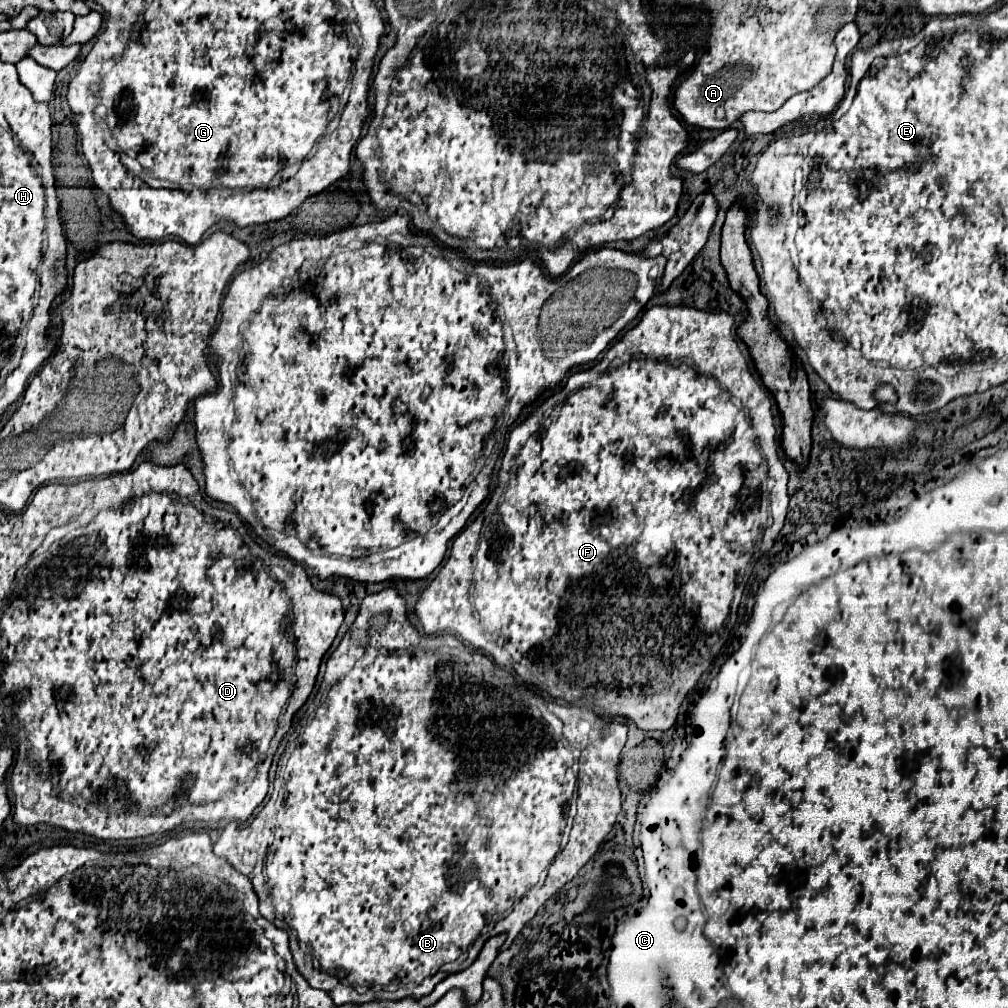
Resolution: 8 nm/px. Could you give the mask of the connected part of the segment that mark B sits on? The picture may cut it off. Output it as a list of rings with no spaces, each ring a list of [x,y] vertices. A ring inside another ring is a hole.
[[[389,587],[389,588],[386,588],[386,589],[382,589],[382,591],[380,591],[380,593],[372,593],[372,595],[368,595],[368,597],[366,597],[366,599],[364,599],[364,601],[362,601],[362,605],[360,605],[360,611],[358,611],[358,617],[356,617],[356,621],[354,621],[354,623],[352,623],[352,627],[350,627],[350,631],[348,631],[348,633],[346,633],[346,635],[344,635],[344,639],[342,639],[342,641],[340,641],[340,645],[338,645],[338,647],[336,647],[336,651],[334,651],[334,653],[332,653],[332,655],[330,655],[330,659],[328,659],[328,665],[326,665],[326,673],[324,673],[324,681],[322,681],[322,685],[320,685],[320,689],[322,689],[322,699],[320,699],[320,691],[318,691],[318,693],[316,693],[316,699],[314,699],[314,703],[312,703],[312,704],[311,704],[311,705],[310,705],[310,707],[309,707],[309,709],[308,709],[308,710],[307,710],[307,711],[306,711],[306,713],[305,713],[305,714],[304,714],[304,716],[303,716],[303,717],[302,717],[302,718],[301,718],[301,720],[300,720],[300,725],[299,725],[299,726],[298,726],[298,727],[297,727],[297,728],[296,728],[296,729],[295,729],[295,730],[294,730],[294,731],[293,731],[293,732],[292,732],[292,733],[291,733],[291,736],[290,736],[290,738],[289,738],[289,747],[288,747],[288,748],[286,748],[286,750],[285,750],[285,752],[284,752],[284,753],[283,753],[283,754],[284,754],[284,755],[282,755],[282,756],[281,756],[281,758],[280,758],[280,760],[279,760],[279,762],[278,762],[278,767],[277,767],[277,771],[276,771],[276,776],[275,776],[275,780],[274,780],[274,783],[273,783],[273,786],[274,786],[274,788],[273,788],[273,790],[275,790],[275,791],[274,791],[274,792],[273,792],[273,794],[272,794],[272,796],[271,796],[271,799],[270,799],[270,801],[269,801],[269,802],[268,802],[268,803],[267,803],[267,804],[266,804],[266,805],[265,805],[265,806],[264,806],[264,808],[263,808],[263,809],[262,809],[262,810],[261,810],[261,811],[260,811],[260,813],[259,813],[259,814],[258,814],[258,815],[257,815],[257,816],[256,816],[256,817],[255,817],[255,818],[254,818],[254,820],[253,820],[253,822],[252,822],[252,823],[244,823],[244,825],[238,825],[238,823],[230,823],[230,825],[226,825],[226,829],[224,829],[224,831],[222,831],[222,835],[220,835],[220,839],[218,839],[218,841],[216,841],[216,843],[214,843],[214,853],[216,853],[216,855],[218,855],[218,857],[226,857],[226,859],[228,859],[228,861],[230,861],[230,863],[232,863],[232,865],[234,865],[234,869],[236,869],[236,871],[240,871],[240,873],[244,873],[244,875],[246,875],[246,877],[248,877],[248,879],[250,879],[250,881],[252,881],[252,885],[254,885],[254,891],[256,891],[256,895],[258,895],[258,899],[260,899],[260,913],[262,913],[262,917],[266,917],[266,919],[270,919],[270,921],[271,921],[271,922],[273,922],[273,923],[274,923],[274,924],[275,924],[275,925],[276,925],[276,926],[277,926],[277,927],[278,927],[278,928],[281,928],[281,929],[284,929],[284,930],[285,930],[285,931],[286,931],[286,932],[287,932],[287,933],[288,933],[288,934],[294,934],[294,935],[295,935],[295,936],[297,936],[297,939],[298,939],[298,940],[299,940],[299,943],[296,943],[296,937],[294,937],[294,935],[290,935],[290,951],[292,951],[292,957],[294,957],[294,963],[296,963],[296,969],[298,969],[298,971],[300,971],[300,973],[302,973],[302,975],[304,975],[304,979],[306,979],[306,981],[308,981],[308,983],[310,983],[310,985],[312,985],[312,987],[316,987],[316,989],[322,989],[322,991],[328,991],[328,995],[330,995],[330,997],[332,997],[332,1001],[334,1001],[334,1003],[336,1003],[336,1005],[344,1005],[344,1003],[368,1003],[368,1001],[372,1001],[372,999],[400,999],[400,997],[406,997],[406,995],[412,995],[412,997],[420,997],[420,995],[422,995],[422,993],[424,993],[424,991],[422,991],[422,989],[426,989],[426,985],[424,985],[424,987],[422,987],[422,985],[418,985],[418,983],[422,983],[422,981],[424,981],[424,979],[426,979],[426,977],[430,977],[430,975],[434,975],[434,973],[436,973],[436,971],[438,971],[438,969],[440,969],[440,967],[442,967],[442,965],[444,965],[444,963],[450,963],[450,961],[454,961],[454,959],[456,959],[456,957],[458,957],[458,955],[460,955],[460,953],[462,953],[462,951],[466,951],[466,949],[468,949],[468,945],[472,945],[472,941],[474,941],[474,939],[476,939],[476,937],[478,937],[478,935],[480,935],[480,933],[482,933],[482,929],[484,929],[484,925],[486,925],[486,919],[490,919],[490,917],[494,917],[494,921],[496,921],[496,919],[500,919],[500,917],[502,917],[502,915],[504,915],[504,913],[508,913],[508,911],[510,911],[510,913],[508,913],[508,915],[506,915],[506,917],[504,917],[504,919],[500,919],[500,923],[496,923],[496,925],[494,925],[494,927],[492,927],[492,929],[490,929],[490,931],[486,931],[486,933],[484,933],[484,935],[480,935],[480,939],[478,939],[478,941],[476,941],[476,943],[474,943],[474,945],[472,945],[472,947],[480,947],[480,945],[482,945],[482,943],[484,943],[484,941],[486,941],[486,939],[488,939],[488,937],[494,937],[494,935],[498,935],[498,933],[504,933],[504,931],[506,931],[506,933],[508,933],[508,941],[506,941],[506,945],[504,945],[504,947],[508,947],[508,945],[510,945],[510,943],[512,943],[512,941],[514,941],[514,937],[516,937],[516,935],[518,935],[518,933],[520,933],[520,929],[522,929],[522,927],[524,927],[524,925],[526,925],[526,923],[528,923],[528,921],[530,921],[530,919],[532,919],[532,917],[534,917],[534,915],[536,915],[536,911],[538,911],[538,907],[542,907],[542,905],[544,905],[544,901],[548,901],[548,899],[550,899],[550,897],[552,897],[552,895],[556,895],[556,893],[558,893],[558,889],[562,889],[562,887],[564,887],[564,885],[566,885],[566,883],[568,883],[568,881],[572,881],[572,877],[574,877],[574,875],[576,875],[576,873],[578,873],[578,871],[580,871],[580,869],[582,869],[582,865],[584,865],[584,863],[586,863],[586,861],[588,861],[588,859],[590,859],[590,857],[592,857],[592,855],[594,855],[594,853],[596,853],[596,851],[598,851],[598,847],[600,847],[600,843],[602,843],[602,841],[604,841],[604,837],[606,837],[606,835],[608,835],[608,833],[610,833],[610,829],[612,829],[612,825],[614,825],[614,824],[615,824],[615,823],[616,823],[616,815],[618,815],[618,813],[620,813],[620,789],[618,789],[618,761],[620,761],[620,751],[622,751],[622,747],[624,747],[624,743],[626,743],[626,733],[628,733],[628,727],[626,727],[626,725],[624,725],[624,723],[616,723],[616,721],[606,721],[606,719],[600,719],[600,717],[598,717],[598,715],[596,715],[596,713],[594,713],[594,711],[588,711],[588,709],[578,709],[578,707],[562,707],[562,705],[556,705],[556,703],[552,703],[552,707],[548,707],[548,703],[549,703],[549,702],[552,702],[552,701],[546,701],[546,700],[545,700],[545,699],[543,699],[543,698],[542,698],[542,697],[540,697],[540,695],[538,695],[538,693],[534,693],[534,691],[530,691],[530,689],[528,689],[528,687],[522,687],[522,685],[516,685],[516,683],[514,683],[514,679],[516,679],[516,675],[510,675],[510,673],[508,673],[508,671],[506,671],[506,669],[504,669],[504,667],[498,667],[498,665],[494,665],[494,661],[492,661],[492,659],[488,659],[488,657],[486,657],[486,655],[484,655],[484,653],[478,653],[478,651],[468,651],[468,649],[466,649],[466,647],[450,647],[450,643],[446,643],[446,641],[438,641],[438,637],[436,637],[436,639],[432,639],[432,641],[430,641],[430,643],[426,643],[426,645],[424,645],[424,639],[422,639],[422,637],[420,637],[420,636],[419,636],[419,633],[418,633],[418,631],[417,631],[417,630],[416,630],[416,629],[415,629],[415,628],[414,628],[414,627],[413,627],[413,626],[412,626],[412,625],[411,625],[411,624],[410,624],[410,623],[408,623],[408,617],[406,617],[406,603],[404,603],[404,599],[402,599],[402,597],[400,597],[400,595],[398,595],[398,593],[396,593],[396,590],[395,590],[395,589],[394,589],[394,588],[390,588],[390,587]],[[575,751],[579,751],[579,752],[580,752],[580,757],[578,757],[578,762],[577,762],[577,763],[576,763],[576,764],[575,764],[575,760],[574,760],[574,752],[575,752]],[[574,787],[575,787],[575,790],[577,790],[577,789],[578,789],[578,813],[576,813],[576,819],[574,819],[574,818],[573,818],[573,820],[572,820],[572,822],[569,822],[569,824],[568,824],[568,821],[567,821],[567,808],[568,808],[568,806],[569,806],[569,802],[570,802],[570,797],[572,797],[572,793],[574,793]],[[570,823],[571,823],[571,829],[572,829],[572,831],[571,831],[571,830],[570,830],[570,832],[569,832],[569,834],[568,834],[568,835],[569,835],[569,836],[570,836],[570,839],[568,839],[568,845],[566,845],[566,847],[565,847],[565,846],[564,846],[564,847],[561,847],[561,850],[562,850],[562,851],[561,851],[561,850],[560,850],[560,839],[562,839],[562,835],[567,835],[567,834],[565,834],[565,831],[566,831],[566,829],[567,829],[567,828],[568,828],[568,827],[569,827],[569,825],[570,825]],[[548,865],[550,865],[550,866],[549,866],[549,868],[548,868],[548,874],[547,874],[547,876],[548,876],[548,877],[546,877],[546,881],[544,881],[544,885],[542,885],[542,887],[536,887],[536,889],[532,889],[532,888],[533,888],[533,887],[535,887],[535,886],[536,886],[536,884],[537,884],[537,883],[538,883],[538,881],[539,881],[539,880],[538,880],[538,879],[540,879],[540,873],[542,873],[542,871],[544,871],[544,869],[546,869],[546,867],[548,867]],[[342,971],[344,971],[344,973],[346,973],[346,975],[344,975],[344,979],[346,979],[346,981],[348,981],[348,983],[350,983],[350,985],[344,985],[344,983],[340,983],[340,981],[338,981],[338,979],[336,979],[336,977],[338,977],[338,975],[342,975]],[[394,979],[396,979],[396,981],[400,981],[400,983],[408,983],[408,985],[402,985],[402,987],[398,987],[398,989],[396,989],[396,991],[386,991],[386,989],[378,989],[378,991],[374,991],[374,989],[368,989],[368,991],[366,991],[366,993],[358,993],[358,991],[356,991],[356,989],[354,989],[354,987],[358,987],[358,985],[360,985],[360,987],[384,987],[384,985],[388,985],[388,983],[390,983],[390,981],[394,981]]]

